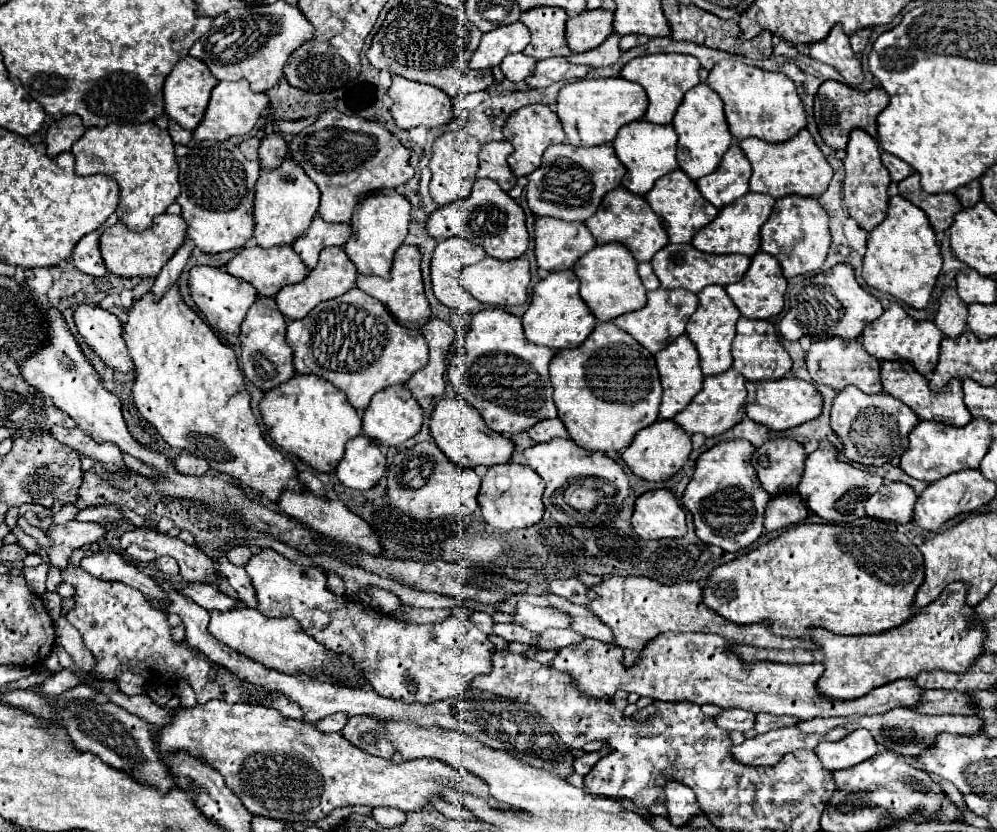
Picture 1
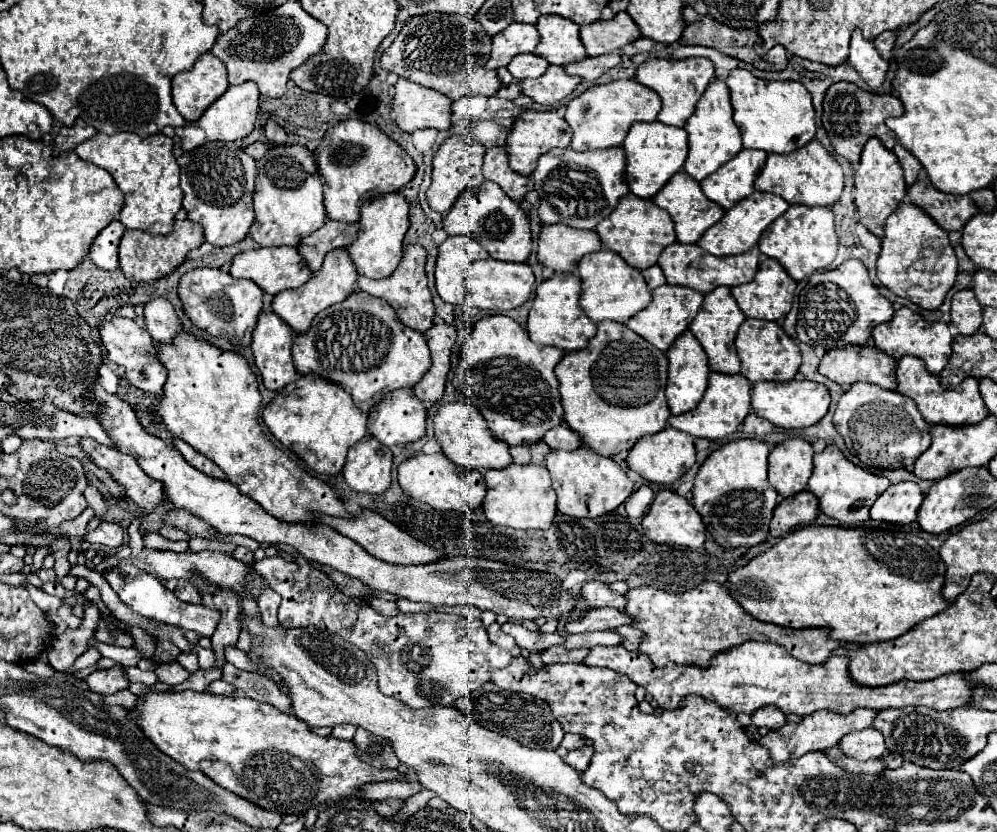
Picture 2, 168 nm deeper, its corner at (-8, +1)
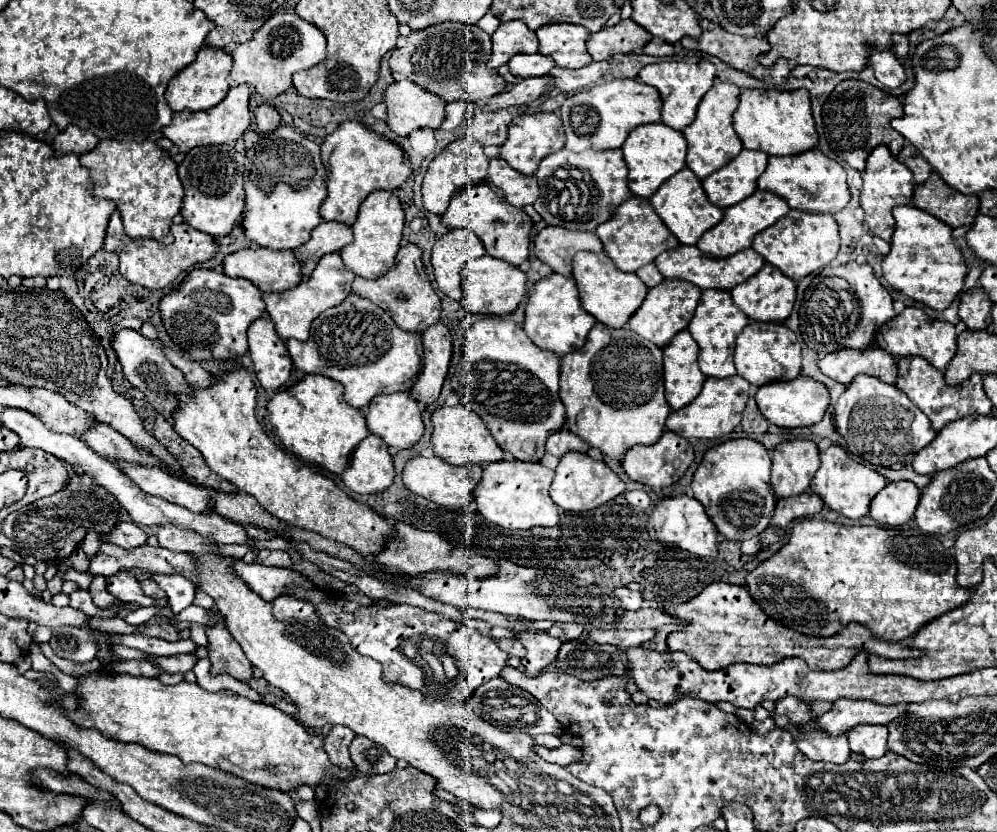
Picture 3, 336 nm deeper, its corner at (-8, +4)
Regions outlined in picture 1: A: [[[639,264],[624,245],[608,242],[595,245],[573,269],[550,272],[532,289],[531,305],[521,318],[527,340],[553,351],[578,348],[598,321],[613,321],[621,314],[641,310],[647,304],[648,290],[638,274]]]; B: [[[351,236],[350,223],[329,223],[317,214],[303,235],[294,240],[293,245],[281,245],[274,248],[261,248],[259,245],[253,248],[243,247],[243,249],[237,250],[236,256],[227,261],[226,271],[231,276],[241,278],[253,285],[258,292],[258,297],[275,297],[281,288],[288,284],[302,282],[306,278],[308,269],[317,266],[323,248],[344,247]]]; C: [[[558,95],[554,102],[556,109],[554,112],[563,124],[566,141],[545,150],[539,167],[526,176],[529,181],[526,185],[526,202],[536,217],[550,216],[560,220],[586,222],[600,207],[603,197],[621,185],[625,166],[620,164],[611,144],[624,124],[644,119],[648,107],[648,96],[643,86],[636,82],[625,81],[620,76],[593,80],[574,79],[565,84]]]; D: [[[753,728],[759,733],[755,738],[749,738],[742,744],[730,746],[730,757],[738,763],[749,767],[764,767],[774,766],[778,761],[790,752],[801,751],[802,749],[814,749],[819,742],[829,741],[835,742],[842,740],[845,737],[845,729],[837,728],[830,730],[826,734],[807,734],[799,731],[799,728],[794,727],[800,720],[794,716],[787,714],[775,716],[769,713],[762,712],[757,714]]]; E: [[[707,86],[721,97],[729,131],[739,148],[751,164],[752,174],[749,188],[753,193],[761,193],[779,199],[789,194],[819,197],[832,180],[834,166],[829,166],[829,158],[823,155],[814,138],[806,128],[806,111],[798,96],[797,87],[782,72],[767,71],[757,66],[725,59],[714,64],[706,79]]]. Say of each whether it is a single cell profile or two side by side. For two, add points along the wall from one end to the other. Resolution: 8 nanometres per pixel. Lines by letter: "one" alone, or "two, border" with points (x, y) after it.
A: two, border (571, 269), (579, 280), (578, 293), (597, 321)
B: two, border (293, 245), (294, 251), (308, 268)
C: two, border (564, 142), (573, 145), (610, 144)
D: two, border (793, 726), (776, 727), (759, 734)
E: two, border (805, 127), (780, 142), (766, 141), (753, 136), (743, 137), (737, 142)

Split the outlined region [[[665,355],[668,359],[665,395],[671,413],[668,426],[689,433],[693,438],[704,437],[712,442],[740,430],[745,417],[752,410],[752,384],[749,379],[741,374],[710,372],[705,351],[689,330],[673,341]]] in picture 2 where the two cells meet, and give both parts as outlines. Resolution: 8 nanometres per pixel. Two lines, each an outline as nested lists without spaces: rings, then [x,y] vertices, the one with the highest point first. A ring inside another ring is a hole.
[[[686,330],[679,335],[668,351],[665,352],[668,359],[668,378],[665,389],[666,400],[671,415],[682,415],[697,407],[707,389],[710,367],[705,351],[700,347],[695,336]]]
[[[710,372],[705,394],[697,407],[682,415],[669,416],[668,426],[689,433],[693,438],[704,437],[711,440],[722,440],[740,430],[745,417],[752,410],[750,391],[752,384],[741,374],[722,374]]]

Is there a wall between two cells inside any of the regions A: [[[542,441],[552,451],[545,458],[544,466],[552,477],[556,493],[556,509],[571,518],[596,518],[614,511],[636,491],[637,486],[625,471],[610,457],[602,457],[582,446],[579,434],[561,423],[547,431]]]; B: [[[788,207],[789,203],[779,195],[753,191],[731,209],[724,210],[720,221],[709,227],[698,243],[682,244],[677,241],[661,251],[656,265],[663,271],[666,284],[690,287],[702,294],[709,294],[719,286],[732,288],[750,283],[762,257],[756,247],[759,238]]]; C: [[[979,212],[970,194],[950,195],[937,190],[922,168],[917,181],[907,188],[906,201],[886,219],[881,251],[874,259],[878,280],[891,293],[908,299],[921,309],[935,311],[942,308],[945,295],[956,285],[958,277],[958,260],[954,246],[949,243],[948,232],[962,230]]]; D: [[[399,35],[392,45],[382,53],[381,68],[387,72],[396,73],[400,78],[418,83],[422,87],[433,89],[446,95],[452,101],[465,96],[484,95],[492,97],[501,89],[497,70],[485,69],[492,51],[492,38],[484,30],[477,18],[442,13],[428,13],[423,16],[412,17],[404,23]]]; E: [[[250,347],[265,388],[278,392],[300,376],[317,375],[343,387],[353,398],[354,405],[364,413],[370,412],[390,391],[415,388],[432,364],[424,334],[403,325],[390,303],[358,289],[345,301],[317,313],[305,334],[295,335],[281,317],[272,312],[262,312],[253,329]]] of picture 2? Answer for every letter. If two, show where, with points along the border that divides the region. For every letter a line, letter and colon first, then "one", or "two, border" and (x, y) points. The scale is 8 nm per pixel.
A: two, border (581, 446), (574, 450), (552, 450)
B: two, border (696, 243), (703, 250), (718, 257), (738, 254), (753, 246), (755, 247)
C: two, border (906, 200), (918, 206), (938, 226), (947, 232)
D: one
E: two, border (295, 335), (291, 345), (291, 358), (294, 369), (299, 376)

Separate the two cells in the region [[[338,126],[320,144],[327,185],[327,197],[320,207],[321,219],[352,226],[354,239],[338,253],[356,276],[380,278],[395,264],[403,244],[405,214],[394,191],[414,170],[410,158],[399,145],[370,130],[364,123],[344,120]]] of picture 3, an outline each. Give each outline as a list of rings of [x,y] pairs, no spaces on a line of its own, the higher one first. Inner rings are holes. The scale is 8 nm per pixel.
[[[344,120],[320,144],[325,165],[327,197],[321,203],[322,221],[337,221],[352,226],[361,202],[376,190],[396,191],[414,170],[410,158],[401,147],[387,137],[370,130],[358,120]]]
[[[376,190],[371,192],[359,206],[356,222],[352,225],[354,239],[340,254],[345,266],[356,276],[376,279],[384,276],[395,264],[397,252],[403,244],[402,232],[405,214],[402,202],[394,191]]]

